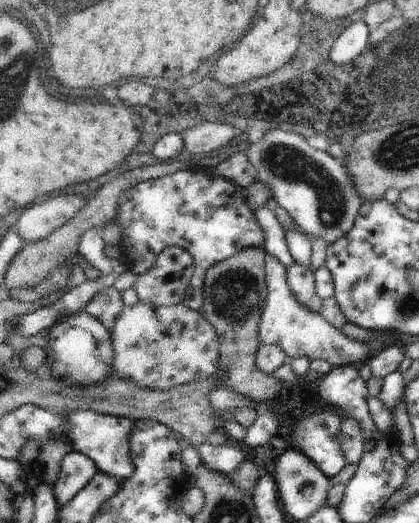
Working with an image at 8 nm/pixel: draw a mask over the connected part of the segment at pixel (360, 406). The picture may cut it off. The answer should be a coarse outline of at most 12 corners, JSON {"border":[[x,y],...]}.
{"border":[[355,366],[333,368],[317,394],[363,430],[371,452],[383,434],[375,428],[367,382]]}

